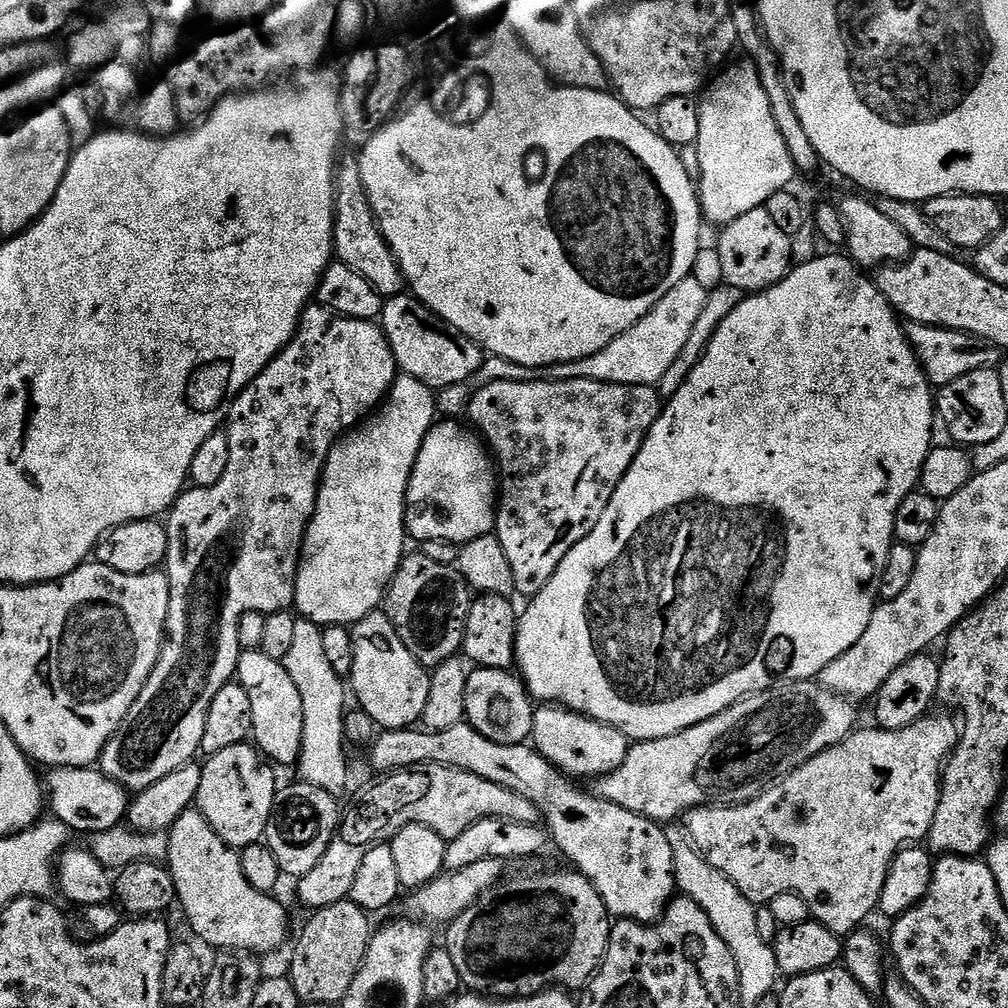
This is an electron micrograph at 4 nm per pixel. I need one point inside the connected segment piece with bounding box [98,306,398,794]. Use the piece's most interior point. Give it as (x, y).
(233, 549)

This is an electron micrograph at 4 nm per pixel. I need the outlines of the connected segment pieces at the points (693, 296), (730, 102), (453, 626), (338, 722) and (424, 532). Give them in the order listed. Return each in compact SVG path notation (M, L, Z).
M695 275L687 276L678 286L674 286L674 290L670 290L670 294L666 294L666 298L662 298L662 302L658 302L658 306L654 306L654 310L650 310L650 314L646 314L646 318L586 358L569 364L534 368L518 366L508 359L487 357L477 372L477 379L484 384L494 381L593 380L607 384L659 385L660 379L682 354L686 342L690 341L694 324L707 304L709 289L704 289L703 282L696 279Z
M747 58L741 60L741 64L729 63L727 67L725 67L723 71L721 71L719 75L717 75L715 79L713 79L711 83L703 89L702 95L698 100L700 105L700 122L698 124L698 138L694 145L694 153L696 152L696 160L700 163L700 176L698 172L700 210L705 221L707 221L709 225L719 224L719 226L725 226L734 222L735 219L741 218L741 216L746 214L747 211L765 207L768 200L774 195L774 193L785 191L785 189L791 185L788 183L790 183L794 178L797 179L798 176L794 162L790 158L790 150L786 150L786 142L782 142L782 134L778 134L778 122L774 122L774 110L770 110L770 98L766 98L766 90L762 90L762 82L758 78L756 65Z
M408 554L400 561L398 570L392 575L392 583L388 585L382 601L382 611L390 618L394 630L398 630L398 638L402 638L406 650L410 650L410 654L414 654L420 664L431 670L463 649L466 618L470 614L473 599L474 593L462 578L459 568L451 564L433 562L422 554Z
M306 619L299 621L294 630L296 648L290 648L283 660L284 669L290 674L298 694L302 694L302 750L298 761L299 779L306 784L318 786L330 795L340 798L348 788L348 756L344 753L346 745L346 707L344 708L345 681L334 674L326 656L320 656L322 647L321 625Z
M444 418L432 425L422 442L422 450L414 462L408 483L408 503L404 505L406 532L417 542L449 540L452 544L465 544L467 540L489 535L496 526L498 507L498 472L490 459L485 441L471 427L458 424L455 419Z

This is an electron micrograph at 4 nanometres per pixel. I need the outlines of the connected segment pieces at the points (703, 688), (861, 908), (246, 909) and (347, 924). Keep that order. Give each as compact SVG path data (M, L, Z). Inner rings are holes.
M844 254L832 255L836 256L817 255L814 260L793 267L784 279L776 282L769 290L747 295L741 304L736 306L720 323L713 334L712 341L709 342L702 354L701 360L690 370L689 376L681 382L681 388L678 392L661 407L660 416L654 422L650 434L644 439L644 445L640 448L638 458L634 458L634 462L622 478L618 490L614 490L614 498L610 498L610 506L606 506L606 514L602 514L598 526L594 526L594 530L590 530L590 534L586 534L586 538L582 538L582 542L578 542L578 546L574 546L574 550L570 550L570 554L566 554L566 558L562 558L558 570L550 578L548 588L560 589L556 592L556 600L552 600L548 604L548 617L545 618L540 632L521 631L516 637L517 657L532 656L530 692L537 701L559 701L563 707L570 708L573 712L581 712L582 715L594 718L598 722L614 726L632 742L657 740L658 738L666 738L670 734L678 734L695 724L706 722L710 718L714 718L714 714L722 714L722 710L734 706L740 700L745 700L753 692L765 692L767 688L775 688L784 681L816 680L820 672L826 670L826 666L830 666L830 662L834 662L834 658L842 658L842 654L846 654L846 650L850 650L850 646L857 644L862 638L862 634L866 634L866 626L870 626L870 618L878 603L882 570L886 570L888 555L894 543L896 535L894 522L898 514L898 506L902 506L902 502L911 492L917 491L922 466L934 447L934 441L932 441L934 389L928 382L928 375L925 374L924 368L920 365L920 359L914 354L914 350L910 346L901 317L897 316L896 311L890 307L886 297L879 292L869 277L868 280L864 277L867 275L855 260ZM588 635L592 635L592 644L596 647L596 661L584 660L584 655L588 652L588 644L584 639Z
M935 714L924 716L916 724L906 726L902 730L886 730L879 726L871 727L861 727L851 736L847 736L838 746L828 748L822 754L810 758L810 762L798 766L791 774L783 777L779 782L773 783L763 794L755 796L752 800L747 800L745 804L694 808L683 817L682 822L690 830L690 838L694 838L694 842L708 859L710 866L722 870L722 874L726 874L726 878L730 878L736 883L738 890L742 890L742 894L746 894L746 898L750 898L752 904L764 906L778 894L796 892L802 898L806 898L811 919L815 920L817 924L826 926L835 936L841 938L847 938L850 933L857 931L863 925L860 923L871 912L875 913L879 909L882 886L886 886L888 871L896 853L909 842L923 841L934 822L934 814L938 814L940 781L944 766L956 748L956 741L960 739L962 732L957 721L955 724L950 717L935 716Z
M189 810L182 814L182 818L178 818L178 822L174 822L174 826L169 828L167 833L168 838L168 859L166 867L172 876L174 882L174 890L176 891L176 900L178 908L184 911L184 916L188 919L188 924L192 927L192 932L200 940L205 940L212 948L224 948L228 954L261 954L260 952L276 952L288 940L288 912L275 899L275 895L259 892L254 890L254 886L250 886L250 882L246 882L246 874L242 874L242 862L240 861L240 853L235 848L231 848L226 842L222 842L222 838L218 838L218 834L214 830L214 826L210 826L210 822L206 822L206 818L199 810Z
M352 899L334 902L334 906L317 908L304 924L300 932L300 941L296 944L296 953L292 956L292 972L290 979L294 990L298 994L301 1005L332 1004L339 1006L346 998L350 986L354 986L354 978L366 958L366 950L370 946L374 935L374 927L370 921L369 913L362 910L362 906L355 904Z

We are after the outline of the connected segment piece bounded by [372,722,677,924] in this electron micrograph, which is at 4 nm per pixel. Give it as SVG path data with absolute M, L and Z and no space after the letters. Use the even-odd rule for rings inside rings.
M468 723L459 724L458 726L450 726L450 730L442 730L441 732L430 732L421 730L419 727L410 728L393 728L384 730L379 733L380 737L372 744L372 764L380 771L380 774L391 774L399 772L406 768L414 768L418 764L441 764L447 768L457 768L458 770L466 770L470 774L478 774L478 778L486 778L486 782L494 782L494 786L502 786L506 790L514 790L514 794L522 794L522 798L526 798L530 802L534 802L534 806L540 812L543 823L546 825L548 834L553 845L564 851L564 856L569 860L571 867L577 872L581 872L585 878L592 883L594 890L598 890L598 894L603 898L604 905L608 908L609 916L622 920L637 920L643 924L655 924L660 919L660 915L667 908L669 900L673 899L674 893L677 891L676 875L674 874L674 853L670 850L670 842L666 842L666 834L663 827L657 821L647 820L645 816L634 814L630 810L626 810L622 806L618 806L609 800L601 800L599 796L591 791L583 792L580 788L575 788L573 781L565 776L559 768L555 768L541 752L536 751L531 743L523 744L503 744L502 742L490 742L490 738L482 738L482 734L478 734L478 730L471 728Z

